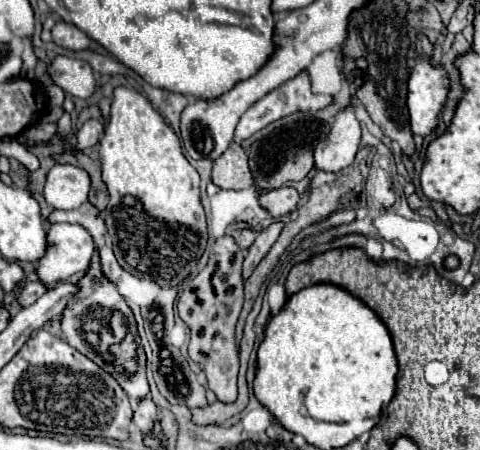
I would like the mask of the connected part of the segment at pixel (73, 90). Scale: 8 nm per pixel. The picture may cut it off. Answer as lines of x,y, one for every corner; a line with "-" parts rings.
57,56
49,66
49,74
59,88
77,98
89,98
95,92
95,76
89,62

